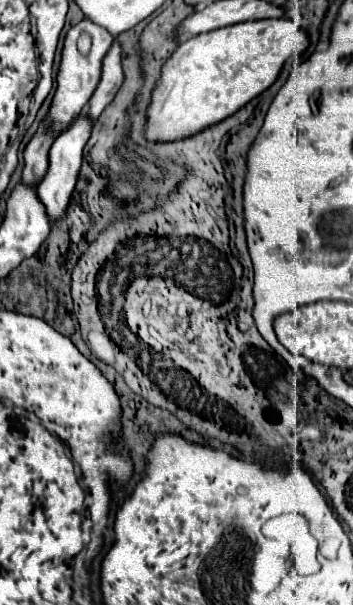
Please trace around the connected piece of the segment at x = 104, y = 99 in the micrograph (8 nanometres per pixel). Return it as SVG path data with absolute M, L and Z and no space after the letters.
M114 39L112 47L108 49L106 57L104 57L104 65L102 65L102 79L88 103L88 115L92 119L96 119L104 107L114 99L116 91L120 89L124 81L124 73L122 73L122 47L120 41Z

